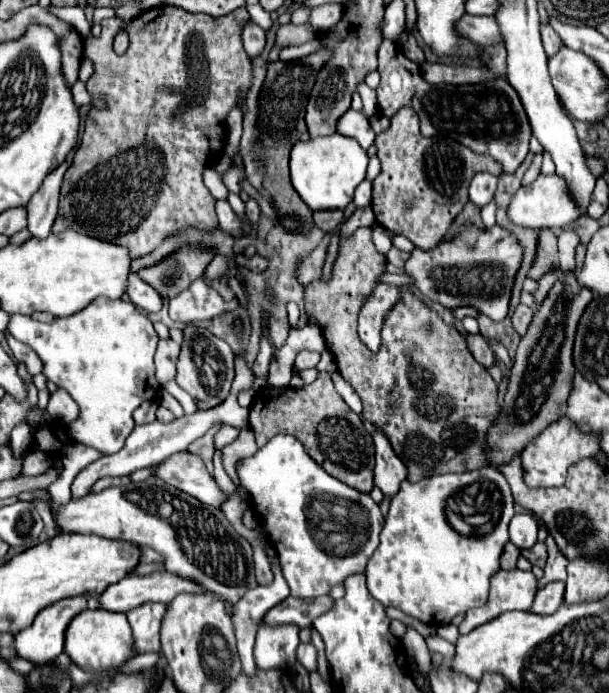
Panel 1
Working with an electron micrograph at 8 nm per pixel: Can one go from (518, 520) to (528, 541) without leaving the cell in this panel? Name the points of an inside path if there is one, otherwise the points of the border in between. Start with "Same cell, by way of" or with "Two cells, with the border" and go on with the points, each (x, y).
Same cell, by way of (530, 536)

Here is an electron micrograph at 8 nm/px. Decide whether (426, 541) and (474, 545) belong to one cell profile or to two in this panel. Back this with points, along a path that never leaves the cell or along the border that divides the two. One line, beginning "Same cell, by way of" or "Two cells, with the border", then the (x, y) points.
Same cell, by way of (474, 551)

